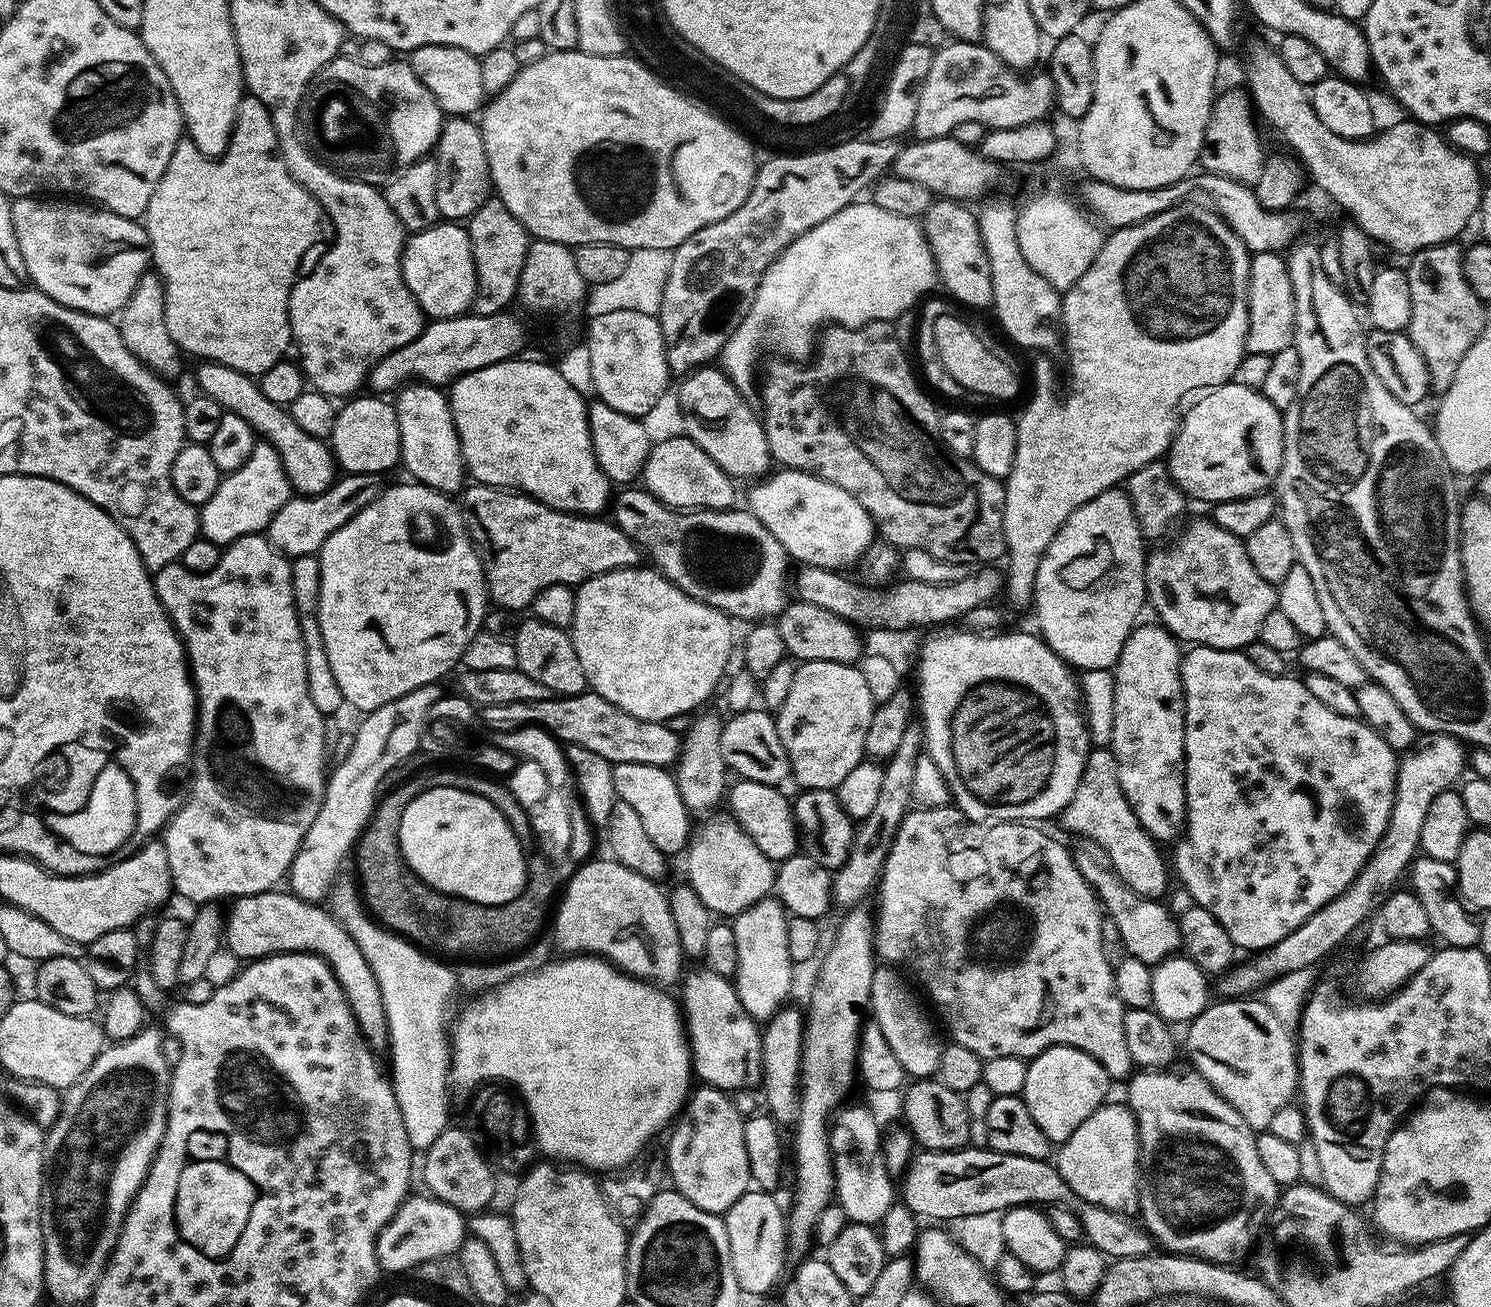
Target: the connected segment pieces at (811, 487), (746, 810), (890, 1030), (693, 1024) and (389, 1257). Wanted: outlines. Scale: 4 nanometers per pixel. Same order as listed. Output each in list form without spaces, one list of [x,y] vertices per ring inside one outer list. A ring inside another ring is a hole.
[[[786,467],[776,471],[749,487],[752,489],[746,508],[770,530],[788,556],[797,565],[822,566],[831,572],[848,570],[855,560],[863,561],[878,533],[862,502],[842,486],[834,486],[834,482],[826,482],[813,472]]]
[[[737,779],[726,792],[726,808],[728,804],[731,819],[750,834],[754,846],[758,846],[758,850],[773,862],[797,855],[802,844],[802,833],[796,823],[796,815],[792,813],[793,801],[787,800],[780,791],[774,784]]]
[[[896,966],[877,967],[874,982],[870,982],[870,1012],[874,1022],[882,1026],[886,1042],[890,1042],[902,1070],[912,1078],[932,1078],[940,1071],[940,1050],[942,1039],[936,1033],[926,1009],[920,1005],[916,992],[904,981],[905,973]],[[901,972],[901,973],[900,973]]]
[[[699,967],[693,972],[688,970],[683,973],[680,992],[678,991],[678,1003],[682,1009],[684,1031],[688,1033],[688,1048],[692,1052],[695,1079],[729,1094],[737,1094],[743,1088],[759,1089],[762,1078],[761,1025],[744,1009],[736,993],[736,985],[729,977],[718,974],[710,967]]]
[[[427,1194],[409,1195],[403,1200],[400,1209],[390,1218],[376,1239],[376,1257],[381,1269],[388,1272],[411,1273],[420,1263],[440,1259],[443,1256],[455,1257],[462,1242],[469,1235],[465,1213],[459,1212],[441,1200]]]

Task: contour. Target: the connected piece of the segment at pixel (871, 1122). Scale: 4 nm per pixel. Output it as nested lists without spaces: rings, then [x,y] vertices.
[[[864,1104],[843,1105],[831,1117],[828,1145],[832,1151],[832,1172],[836,1175],[834,1200],[853,1224],[879,1225],[898,1200],[898,1188],[892,1185],[893,1173],[884,1162],[882,1131],[876,1116]]]

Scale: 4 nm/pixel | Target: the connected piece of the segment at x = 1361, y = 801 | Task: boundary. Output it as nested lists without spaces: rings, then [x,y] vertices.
[[[1192,646],[1183,653],[1180,661],[1180,677],[1182,678],[1182,686],[1184,687],[1184,785],[1186,786],[1186,814],[1184,815],[1184,831],[1174,844],[1174,847],[1176,847],[1174,876],[1175,879],[1177,876],[1184,883],[1185,890],[1192,895],[1192,898],[1190,898],[1192,904],[1202,906],[1206,910],[1210,910],[1210,914],[1214,914],[1214,918],[1220,923],[1222,930],[1226,930],[1226,934],[1230,934],[1230,938],[1236,943],[1237,949],[1244,950],[1244,948],[1249,948],[1253,954],[1274,946],[1278,942],[1282,942],[1282,938],[1286,938],[1286,934],[1298,930],[1298,926],[1302,926],[1306,922],[1306,918],[1310,918],[1310,914],[1322,910],[1322,906],[1326,906],[1326,902],[1338,898],[1338,894],[1342,894],[1350,886],[1350,882],[1354,882],[1354,878],[1360,873],[1362,866],[1366,866],[1366,862],[1374,854],[1374,850],[1378,846],[1378,842],[1390,822],[1390,812],[1394,806],[1398,753],[1370,725],[1365,724],[1363,720],[1359,718],[1346,718],[1342,714],[1334,714],[1334,710],[1330,710],[1330,706],[1322,706],[1322,702],[1318,702],[1318,698],[1314,698],[1314,694],[1310,694],[1310,690],[1306,690],[1303,679],[1297,678],[1295,680],[1290,675],[1271,676],[1270,674],[1266,674],[1262,670],[1258,670],[1258,666],[1254,666],[1254,663],[1252,663],[1248,655],[1243,651],[1231,648]]]

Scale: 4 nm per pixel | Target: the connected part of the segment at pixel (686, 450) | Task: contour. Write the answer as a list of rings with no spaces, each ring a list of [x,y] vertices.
[[[686,435],[653,443],[644,463],[642,484],[649,494],[668,508],[731,509],[737,503],[735,502],[737,485],[732,477],[727,476],[714,462],[714,458],[706,454],[706,450],[699,448]]]

